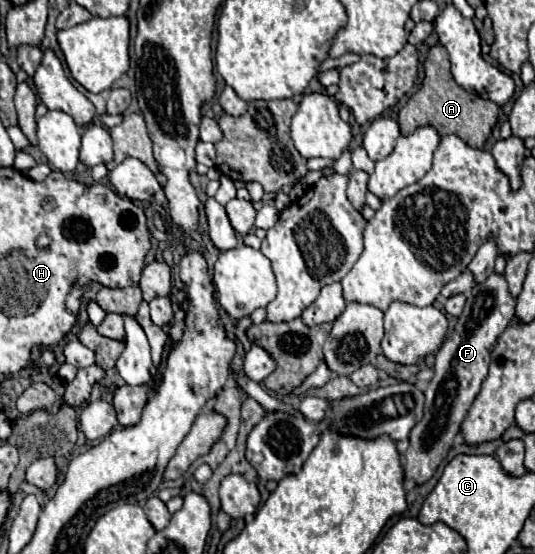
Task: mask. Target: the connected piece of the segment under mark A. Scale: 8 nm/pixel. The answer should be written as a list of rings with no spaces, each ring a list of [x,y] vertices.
[[[441,45],[431,47],[427,61],[425,61],[423,87],[399,111],[401,135],[409,135],[423,125],[431,125],[437,129],[439,137],[457,135],[469,147],[475,147],[475,149],[483,149],[493,127],[497,125],[497,119],[499,119],[499,107],[495,103],[481,99],[479,95],[471,95],[455,83],[451,71],[449,71],[449,55],[447,55],[445,47],[441,47]]]

